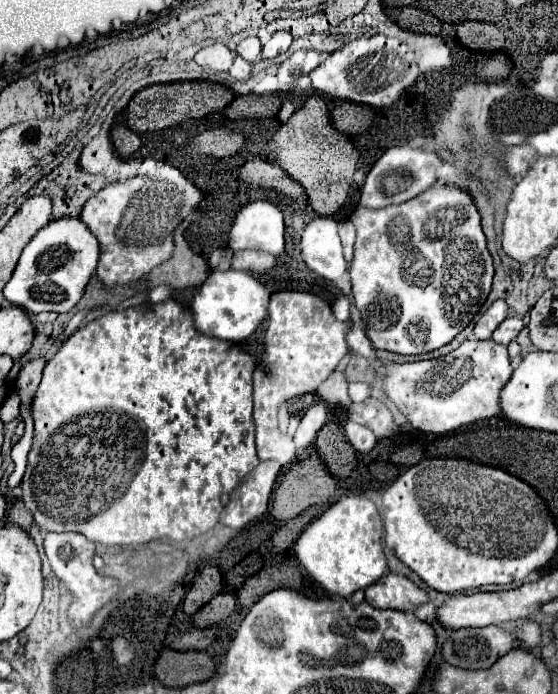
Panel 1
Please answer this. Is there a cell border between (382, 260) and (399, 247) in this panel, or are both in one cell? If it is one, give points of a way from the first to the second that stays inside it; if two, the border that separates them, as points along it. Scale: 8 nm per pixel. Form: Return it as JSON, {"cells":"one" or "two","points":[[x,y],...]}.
{"cells":"one","points":[[394,264]]}

